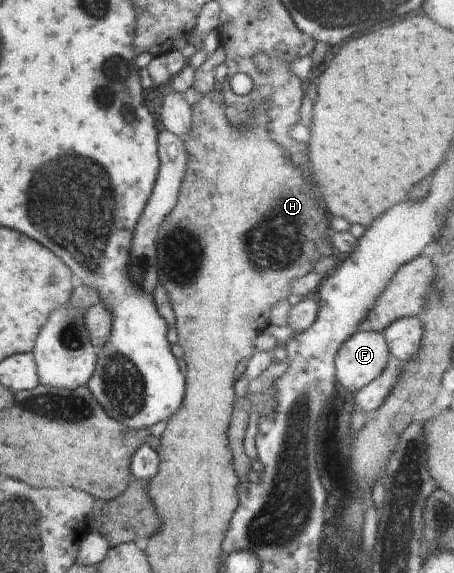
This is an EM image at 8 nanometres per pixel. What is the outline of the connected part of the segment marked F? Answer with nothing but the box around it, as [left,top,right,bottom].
[335,330,390,394]

